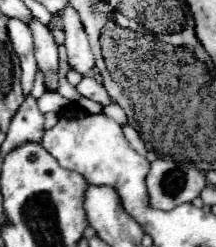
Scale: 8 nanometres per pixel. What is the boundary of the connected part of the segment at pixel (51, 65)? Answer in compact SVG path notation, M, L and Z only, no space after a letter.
M32 19L30 31L34 37L34 51L38 69L44 75L46 91L58 91L58 47L50 35L50 29L44 27L38 19Z

